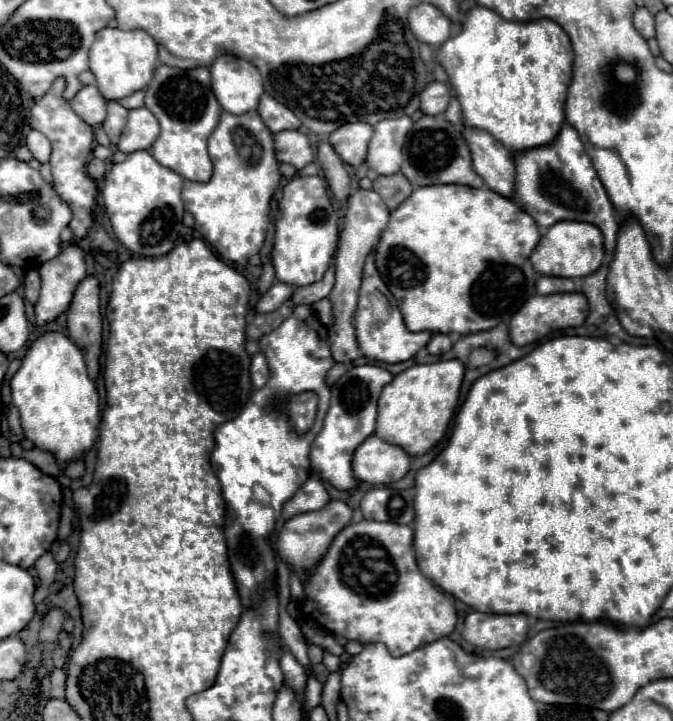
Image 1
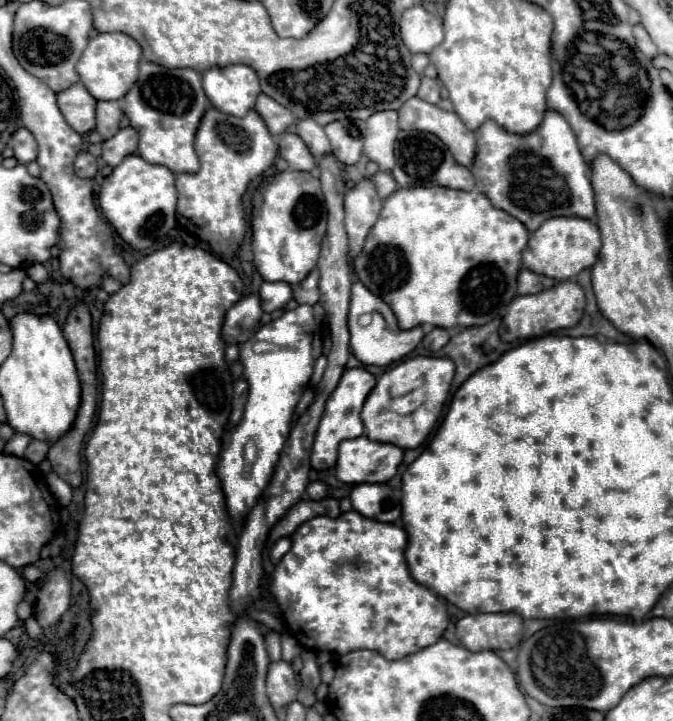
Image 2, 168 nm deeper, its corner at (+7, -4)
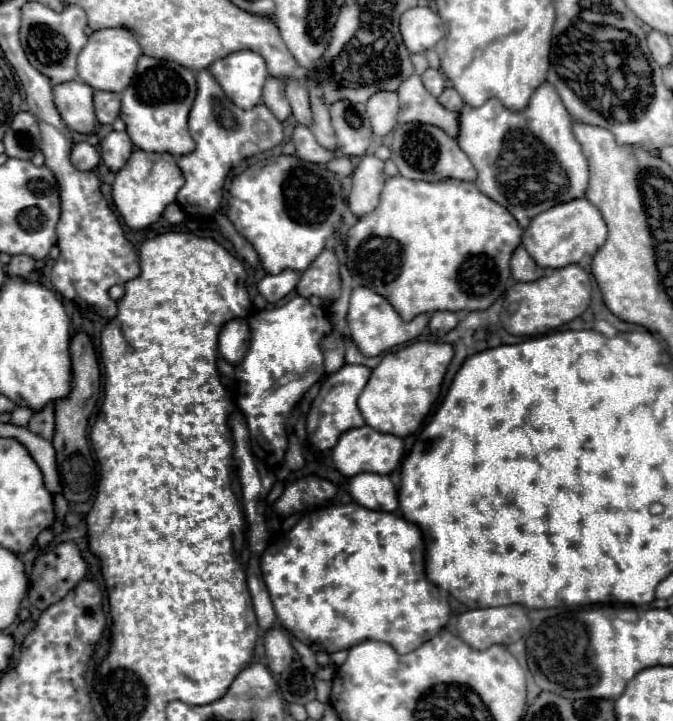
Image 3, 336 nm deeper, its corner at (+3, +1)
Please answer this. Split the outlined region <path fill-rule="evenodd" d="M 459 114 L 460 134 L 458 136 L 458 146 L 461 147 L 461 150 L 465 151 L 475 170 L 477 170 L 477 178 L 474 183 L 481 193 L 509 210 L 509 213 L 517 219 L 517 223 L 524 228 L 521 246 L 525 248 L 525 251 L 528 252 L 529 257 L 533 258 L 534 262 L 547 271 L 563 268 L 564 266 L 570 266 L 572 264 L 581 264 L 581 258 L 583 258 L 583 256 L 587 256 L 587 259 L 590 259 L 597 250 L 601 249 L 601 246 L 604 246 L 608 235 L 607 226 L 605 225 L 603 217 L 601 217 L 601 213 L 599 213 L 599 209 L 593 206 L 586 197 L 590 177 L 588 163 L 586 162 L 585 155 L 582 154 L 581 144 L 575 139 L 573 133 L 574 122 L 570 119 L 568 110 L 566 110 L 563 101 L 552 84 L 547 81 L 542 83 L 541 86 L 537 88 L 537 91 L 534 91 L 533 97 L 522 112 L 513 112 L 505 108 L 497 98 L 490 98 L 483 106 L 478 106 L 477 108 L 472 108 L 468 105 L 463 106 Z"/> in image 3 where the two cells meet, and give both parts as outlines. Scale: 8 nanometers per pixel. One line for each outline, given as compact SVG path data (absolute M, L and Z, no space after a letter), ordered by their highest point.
M545 81L534 91L529 104L522 112L505 108L497 98L490 98L483 106L472 108L463 106L460 114L460 134L458 146L471 160L477 178L474 183L485 196L501 204L517 219L517 223L527 229L533 218L553 205L585 198L589 187L589 168L582 146L573 133L574 122L552 84Z
M587 197L553 205L549 210L537 214L527 229L524 229L521 246L541 268L547 271L581 264L581 258L593 257L604 246L608 230L599 209Z

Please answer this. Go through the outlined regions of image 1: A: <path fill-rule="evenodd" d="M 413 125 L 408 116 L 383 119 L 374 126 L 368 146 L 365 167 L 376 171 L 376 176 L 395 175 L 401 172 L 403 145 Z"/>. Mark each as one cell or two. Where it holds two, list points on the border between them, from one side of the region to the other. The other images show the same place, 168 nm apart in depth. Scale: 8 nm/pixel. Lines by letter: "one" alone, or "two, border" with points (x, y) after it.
A: one

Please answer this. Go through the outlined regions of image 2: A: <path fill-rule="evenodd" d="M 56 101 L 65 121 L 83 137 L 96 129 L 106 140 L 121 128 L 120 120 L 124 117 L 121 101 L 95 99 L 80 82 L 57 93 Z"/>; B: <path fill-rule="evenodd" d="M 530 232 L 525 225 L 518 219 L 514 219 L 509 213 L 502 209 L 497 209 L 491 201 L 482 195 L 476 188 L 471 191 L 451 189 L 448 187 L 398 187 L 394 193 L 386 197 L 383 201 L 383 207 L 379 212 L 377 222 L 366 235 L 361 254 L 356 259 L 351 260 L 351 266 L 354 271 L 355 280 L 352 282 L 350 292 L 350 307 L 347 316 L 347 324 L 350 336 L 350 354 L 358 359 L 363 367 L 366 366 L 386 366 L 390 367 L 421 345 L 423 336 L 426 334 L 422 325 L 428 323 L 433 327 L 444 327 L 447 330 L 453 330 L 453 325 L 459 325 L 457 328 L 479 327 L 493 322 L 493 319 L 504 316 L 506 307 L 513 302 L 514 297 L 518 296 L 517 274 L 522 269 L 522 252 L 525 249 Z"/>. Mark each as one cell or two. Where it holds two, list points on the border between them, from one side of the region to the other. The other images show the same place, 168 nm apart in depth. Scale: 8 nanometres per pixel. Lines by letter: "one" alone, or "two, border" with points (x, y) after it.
A: two, border (98, 100), (95, 103), (96, 128)
B: two, border (355, 279), (360, 280), (388, 305), (401, 328), (420, 326)

